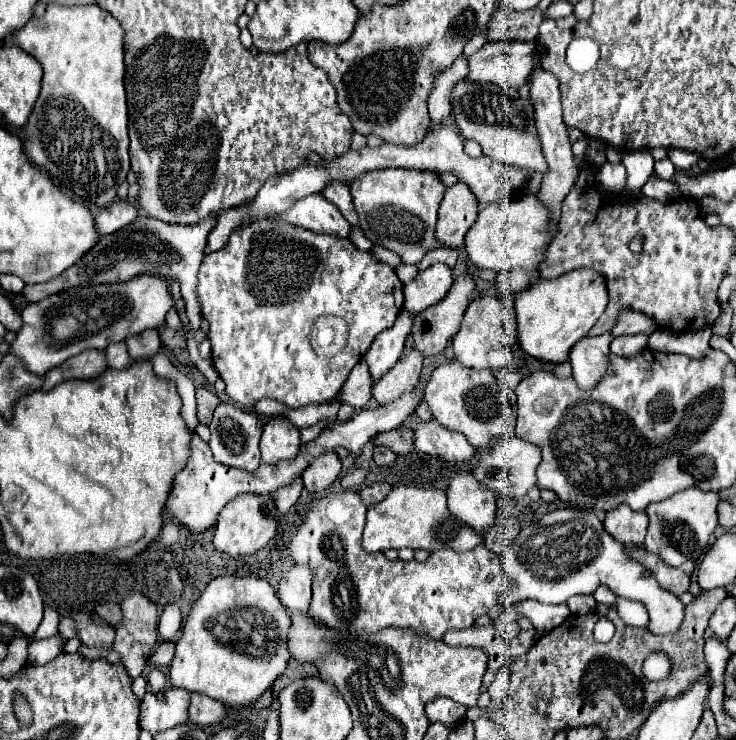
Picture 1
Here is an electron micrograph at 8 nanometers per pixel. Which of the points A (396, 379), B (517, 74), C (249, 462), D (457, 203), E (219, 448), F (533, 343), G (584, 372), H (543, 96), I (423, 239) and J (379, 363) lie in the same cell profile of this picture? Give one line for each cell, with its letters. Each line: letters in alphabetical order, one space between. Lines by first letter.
A
B
C E
D
F
G
H
I
J

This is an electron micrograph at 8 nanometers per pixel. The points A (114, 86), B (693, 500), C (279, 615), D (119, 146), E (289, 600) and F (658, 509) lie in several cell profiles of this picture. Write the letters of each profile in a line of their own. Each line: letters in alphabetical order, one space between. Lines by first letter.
A D
B F
C
E

